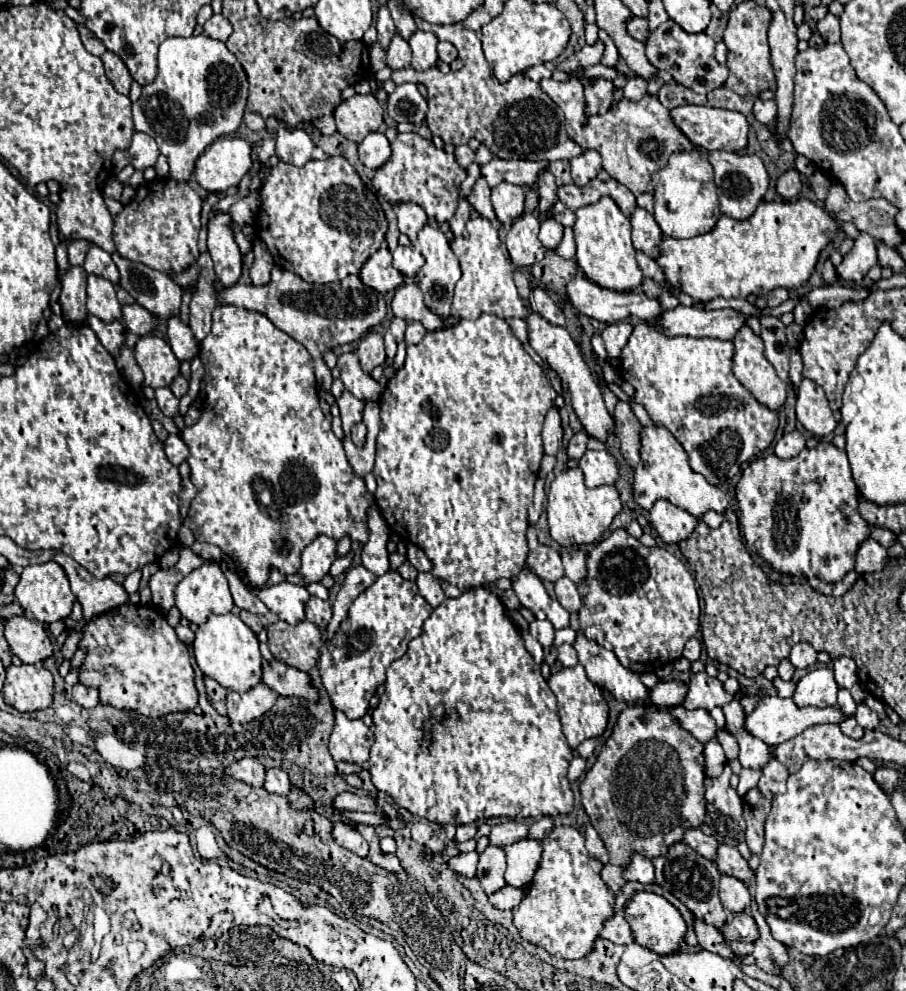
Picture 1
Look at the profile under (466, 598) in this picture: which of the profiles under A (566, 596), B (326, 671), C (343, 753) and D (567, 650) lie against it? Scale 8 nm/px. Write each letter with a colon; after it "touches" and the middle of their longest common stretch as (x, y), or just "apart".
A: apart
B: touches (407, 645)
C: touches (371, 745)
D: apart

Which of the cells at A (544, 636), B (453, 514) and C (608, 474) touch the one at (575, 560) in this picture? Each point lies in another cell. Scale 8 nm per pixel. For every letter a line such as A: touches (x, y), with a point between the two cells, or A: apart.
A: apart
B: apart
C: apart

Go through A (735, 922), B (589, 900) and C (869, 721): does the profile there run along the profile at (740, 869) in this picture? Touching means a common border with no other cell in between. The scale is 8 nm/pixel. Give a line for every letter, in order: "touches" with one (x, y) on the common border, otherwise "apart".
A: apart
B: apart
C: apart

